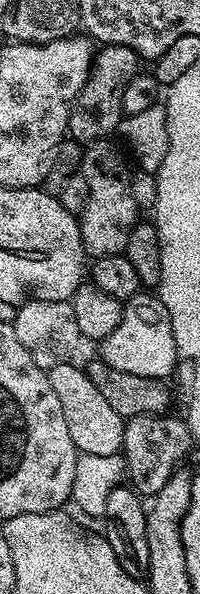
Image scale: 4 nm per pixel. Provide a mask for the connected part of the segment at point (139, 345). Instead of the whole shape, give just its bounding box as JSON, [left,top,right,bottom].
[99,292,177,379]

